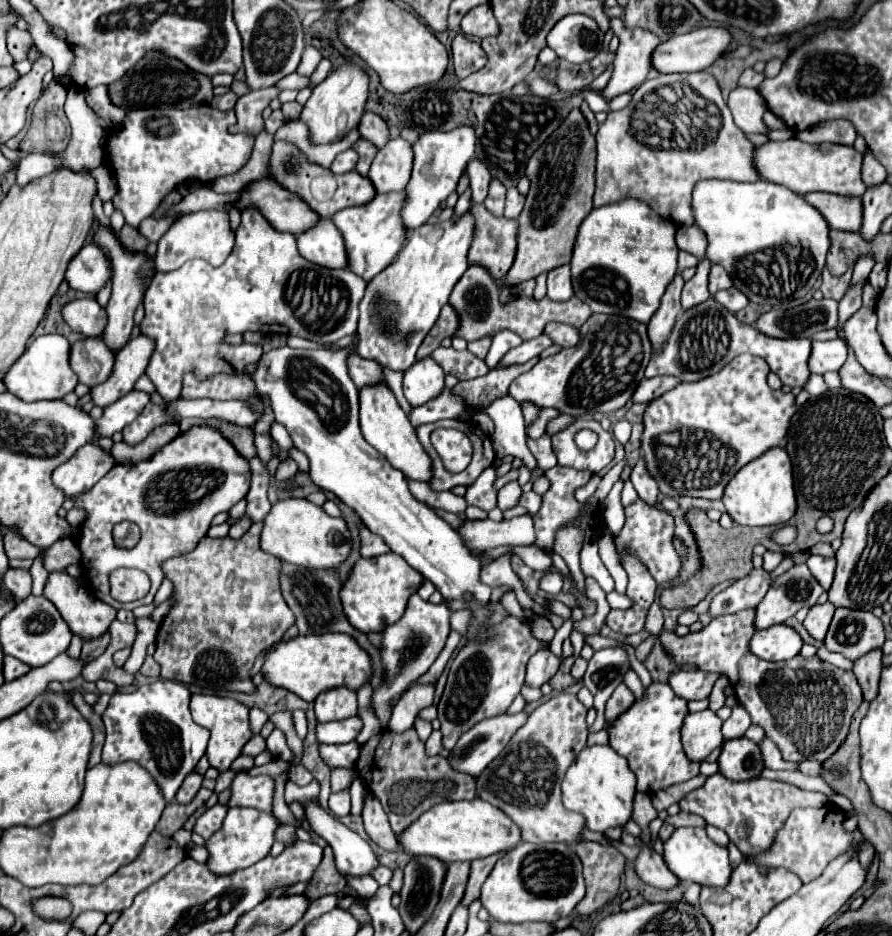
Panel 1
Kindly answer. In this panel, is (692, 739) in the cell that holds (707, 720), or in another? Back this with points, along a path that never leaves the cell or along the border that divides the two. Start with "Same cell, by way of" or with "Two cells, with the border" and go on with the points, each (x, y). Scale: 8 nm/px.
Same cell, by way of (704, 740)

